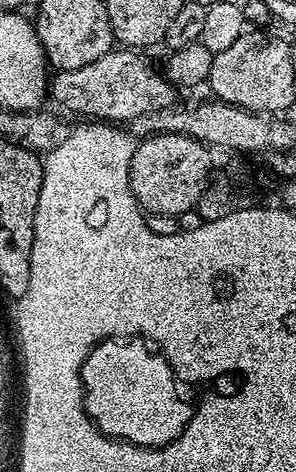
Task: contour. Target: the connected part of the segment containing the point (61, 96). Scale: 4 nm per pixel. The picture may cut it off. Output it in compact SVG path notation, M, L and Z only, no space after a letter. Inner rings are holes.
M111 49L108 53L104 53L104 57L92 61L92 65L83 65L81 69L57 72L48 87L49 98L51 100L54 98L64 110L71 111L74 115L82 115L78 117L85 117L90 121L109 121L114 125L126 125L130 120L140 117L144 113L152 113L165 107L175 106L175 84L171 83L159 68L158 72L148 60L141 59L138 55L141 54L134 49Z

